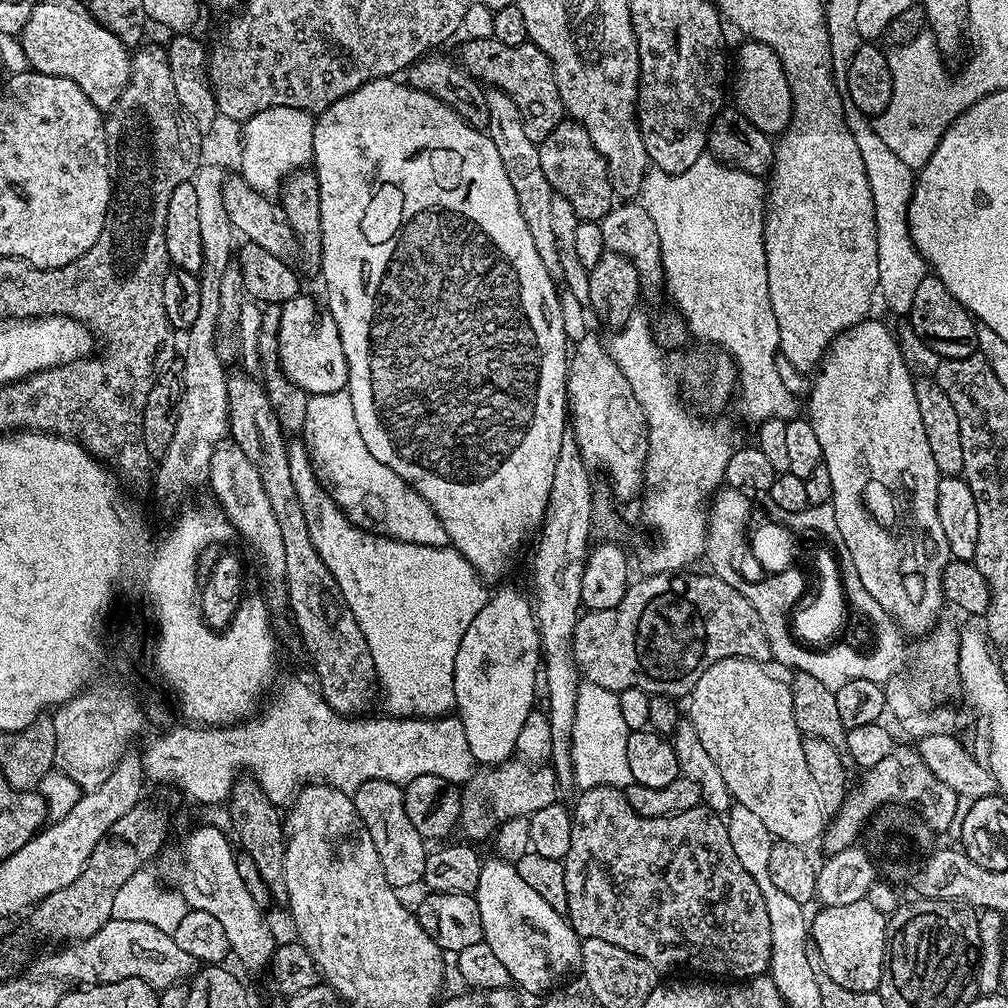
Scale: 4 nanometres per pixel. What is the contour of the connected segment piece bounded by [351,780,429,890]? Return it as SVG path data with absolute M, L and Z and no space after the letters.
M371 780L362 782L362 786L351 793L351 798L358 810L358 818L362 818L366 830L370 830L370 839L374 841L374 850L378 850L386 882L390 882L390 886L397 890L405 890L411 884L419 885L424 878L429 849L406 815L403 787L385 780Z

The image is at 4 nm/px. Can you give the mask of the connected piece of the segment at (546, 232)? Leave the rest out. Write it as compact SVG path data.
M489 89L485 96L487 98L487 109L490 111L488 127L486 129L498 154L501 155L502 166L509 175L510 186L518 197L519 210L522 218L526 221L527 230L533 238L534 247L537 249L542 264L553 276L559 275L561 263L558 262L557 242L554 239L554 229L551 226L551 202L554 198L549 180L542 171L541 154L539 145L526 134L524 119L517 104L509 95L500 89Z

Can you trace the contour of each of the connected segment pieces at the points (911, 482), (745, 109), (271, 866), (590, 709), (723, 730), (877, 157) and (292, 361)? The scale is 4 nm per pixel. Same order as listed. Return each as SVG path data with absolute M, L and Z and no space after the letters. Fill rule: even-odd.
M865 318L838 336L834 343L828 347L824 359L818 365L815 373L816 381L810 384L807 393L808 412L806 419L814 426L814 434L822 445L824 455L823 464L826 470L830 470L830 486L832 487L832 499L830 506L834 510L834 518L838 522L838 530L842 533L842 542L846 542L846 548L850 557L854 558L854 567L857 568L859 577L866 591L874 598L875 606L882 606L889 615L896 620L897 627L909 635L924 634L931 630L937 620L942 616L942 609L946 606L944 599L944 567L948 565L950 553L946 534L942 531L942 522L938 518L938 482L940 471L934 466L934 454L930 454L930 442L926 442L926 426L922 426L922 410L918 410L918 398L916 397L916 380L904 361L904 352L900 349L898 341L892 337L892 332L880 320Z
M745 41L736 56L734 70L733 105L754 126L771 136L778 136L788 128L795 112L788 76L773 48L756 41Z
M255 778L237 779L232 788L232 795L226 802L227 808L232 815L232 828L236 831L235 843L243 852L250 854L250 858L254 858L254 866L258 866L258 874L262 874L262 882L266 882L273 901L287 901L286 824L282 819L281 809L270 802L270 798L262 790L260 781Z
M581 683L577 717L572 723L572 772L579 789L610 786L624 790L633 783L627 758L628 734L621 697L597 684Z
M743 656L726 658L710 666L710 670L698 678L690 694L692 705L688 712L686 708L686 714L694 730L698 730L702 746L706 746L710 758L714 758L714 766L722 770L722 779L733 801L752 811L776 840L808 846L811 840L821 839L826 827L826 813L818 795L818 786L806 766L806 754L802 754L804 736L794 722L791 687L785 681L783 684L778 677L771 676L768 670L765 665L745 660Z
M849 86L839 88L844 97L843 112L847 128L854 134L854 140L861 151L866 178L870 184L871 198L874 199L875 237L878 241L878 288L880 299L889 310L906 316L913 305L914 293L922 278L928 274L924 257L913 244L909 233L908 210L912 200L915 175L913 169L900 161L875 132L873 123L858 110L852 99L848 98Z
M307 294L287 297L280 304L280 313L278 358L286 378L309 396L345 391L348 387L348 363L338 334L338 322L334 322L330 313L321 305L319 308Z

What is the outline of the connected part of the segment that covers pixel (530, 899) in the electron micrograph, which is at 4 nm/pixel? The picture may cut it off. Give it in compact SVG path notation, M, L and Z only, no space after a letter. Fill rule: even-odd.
M497 856L485 857L483 859L482 873L479 878L479 884L476 887L474 893L476 901L478 902L479 913L482 917L482 926L484 932L484 943L490 946L490 950L497 955L497 959L500 959L502 966L505 966L509 979L523 992L526 991L530 994L542 994L545 995L550 991L553 991L556 983L559 982L560 978L568 975L572 970L577 971L581 962L581 946L582 941L577 935L576 931L572 928L571 924L568 923L567 917L560 913L552 906L549 906L544 898L538 893L536 893L525 881L523 881L522 876L518 874L515 865L511 861L504 860Z

